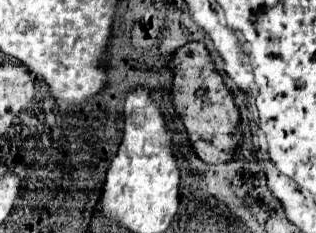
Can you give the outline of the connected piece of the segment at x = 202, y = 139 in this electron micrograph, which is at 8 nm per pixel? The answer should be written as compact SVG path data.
M191 42L177 48L167 64L173 72L173 106L183 120L189 134L193 154L197 154L207 164L219 164L233 160L235 148L241 142L241 134L235 130L239 124L239 110L233 102L231 90L225 88L223 78L215 72L209 52L201 42Z

